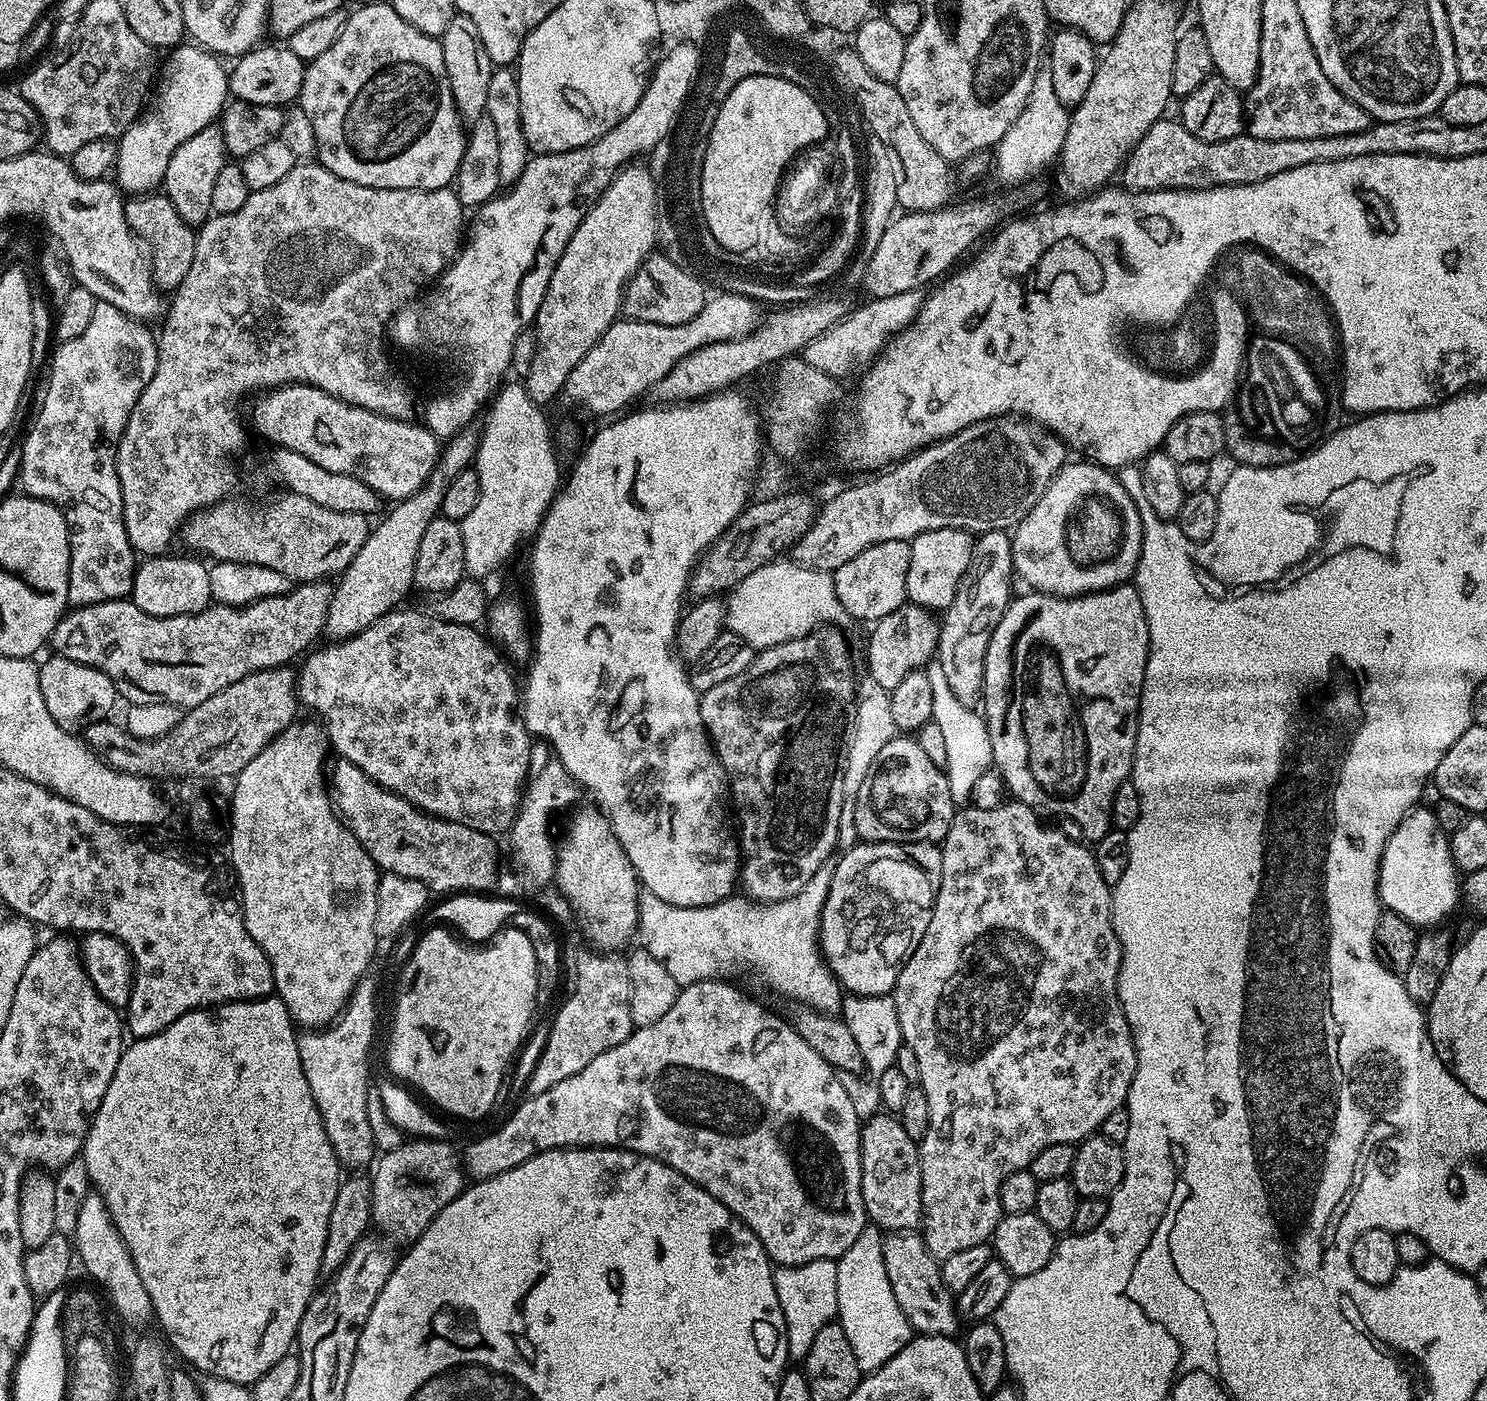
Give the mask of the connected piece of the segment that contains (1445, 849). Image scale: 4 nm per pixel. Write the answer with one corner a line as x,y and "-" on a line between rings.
1423,804
1417,805
1404,815
1384,844
1383,853
1380,855
1379,874
1374,885
1380,903
1387,911
1421,924
1420,922
1440,920
1450,915
1456,906
1459,907
1462,900
1462,874
1456,870
1448,837
1449,833
1440,828
1437,816

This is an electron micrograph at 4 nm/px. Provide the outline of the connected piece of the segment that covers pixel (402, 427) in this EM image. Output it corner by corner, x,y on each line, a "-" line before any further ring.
289,384
269,391
257,400
260,401
252,408
252,424
250,420
253,433
256,431
258,435
265,436
272,446
288,448
310,458
310,462
322,466
322,470
348,474
366,482
370,490
388,502
406,500
423,488
440,459
441,441
423,423
391,420
389,416
380,416
376,412
342,402
337,396
326,394
321,388
309,384

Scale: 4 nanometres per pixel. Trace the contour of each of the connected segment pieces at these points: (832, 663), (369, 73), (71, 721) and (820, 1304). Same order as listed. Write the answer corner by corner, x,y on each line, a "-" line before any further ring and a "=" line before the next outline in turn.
825,626
797,640
759,649
753,655
750,666
742,674
730,678
730,682
718,682
718,686
706,690
700,696
704,731
712,741
712,749
716,751
716,757
720,760
720,767
724,769
730,788
744,788
744,796
740,800
756,800
756,804
760,804
760,796
768,796
768,792
784,792
784,796
792,796
792,792
820,792
820,796
824,796
824,792
832,792
832,812
840,812
845,807
846,794
842,790
842,776
836,776
836,759
842,754
842,741
854,716
854,705
858,699
858,676
852,673
852,652
840,632
843,631
=
391,3
368,4
349,15
344,24
342,34
338,34
338,42
326,50
326,54
314,58
305,67
304,81
298,106
310,118
310,126
314,126
316,139
316,156
326,170
338,174
338,178
346,178
350,182
358,182
371,188
446,188
455,181
456,171
460,169
466,128
456,110
456,103
450,90
450,82
446,78
446,62
442,58
442,46
434,36
422,34
422,30
414,30
410,22
406,22
392,9
=
55,654
39,665
39,690
46,702
47,712
54,718
55,724
73,734
92,723
107,719
108,712
116,700
118,701
116,687
106,674
102,674
97,668
=
815,1260
799,1264
796,1268
783,1266
775,1269
772,1281
784,1315
784,1331
788,1337
788,1354
793,1361
803,1361
814,1342
815,1335
827,1324
837,1319
838,1274
836,1261

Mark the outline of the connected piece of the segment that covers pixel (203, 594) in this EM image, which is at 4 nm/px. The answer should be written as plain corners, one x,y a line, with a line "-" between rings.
186,554
180,557
172,555
153,556
137,567
132,577
132,604
151,616
193,616
195,612
203,612
213,603
209,565
203,559

